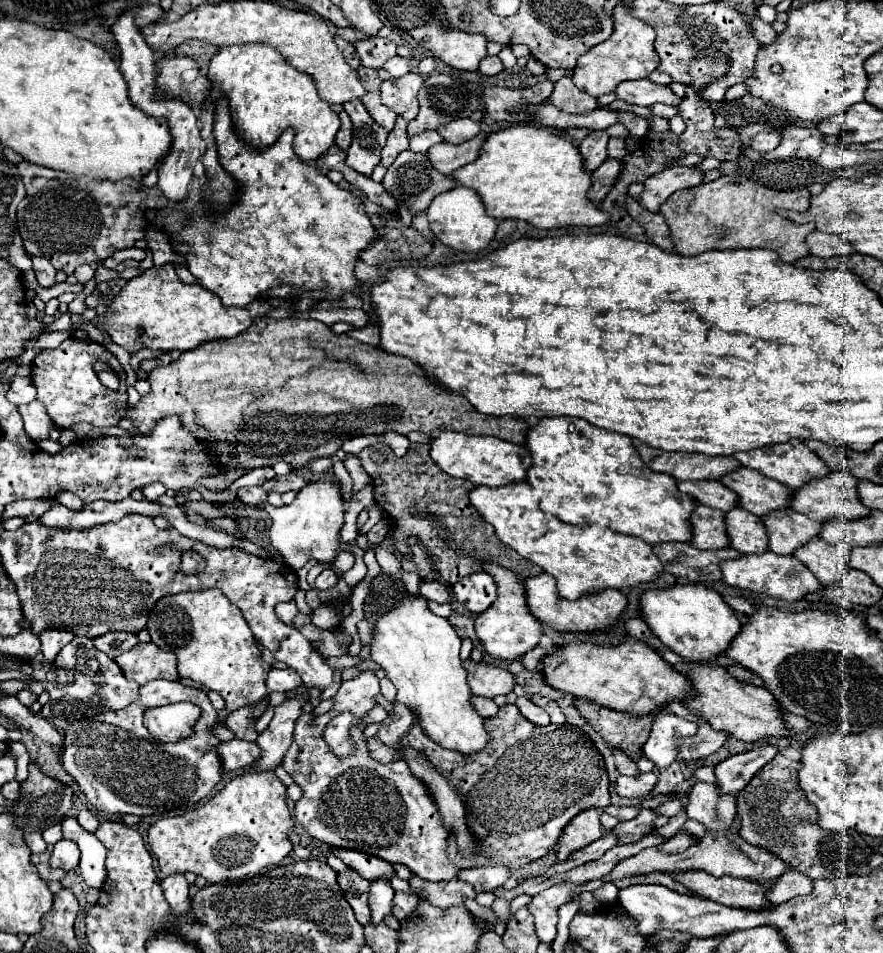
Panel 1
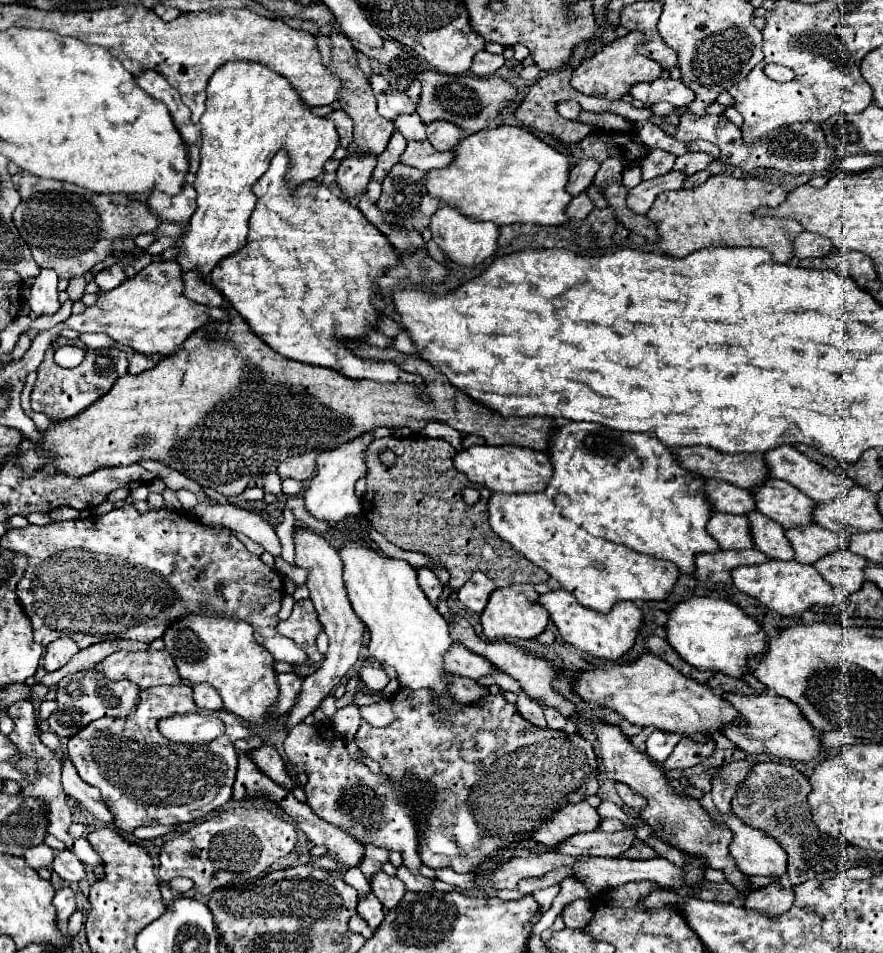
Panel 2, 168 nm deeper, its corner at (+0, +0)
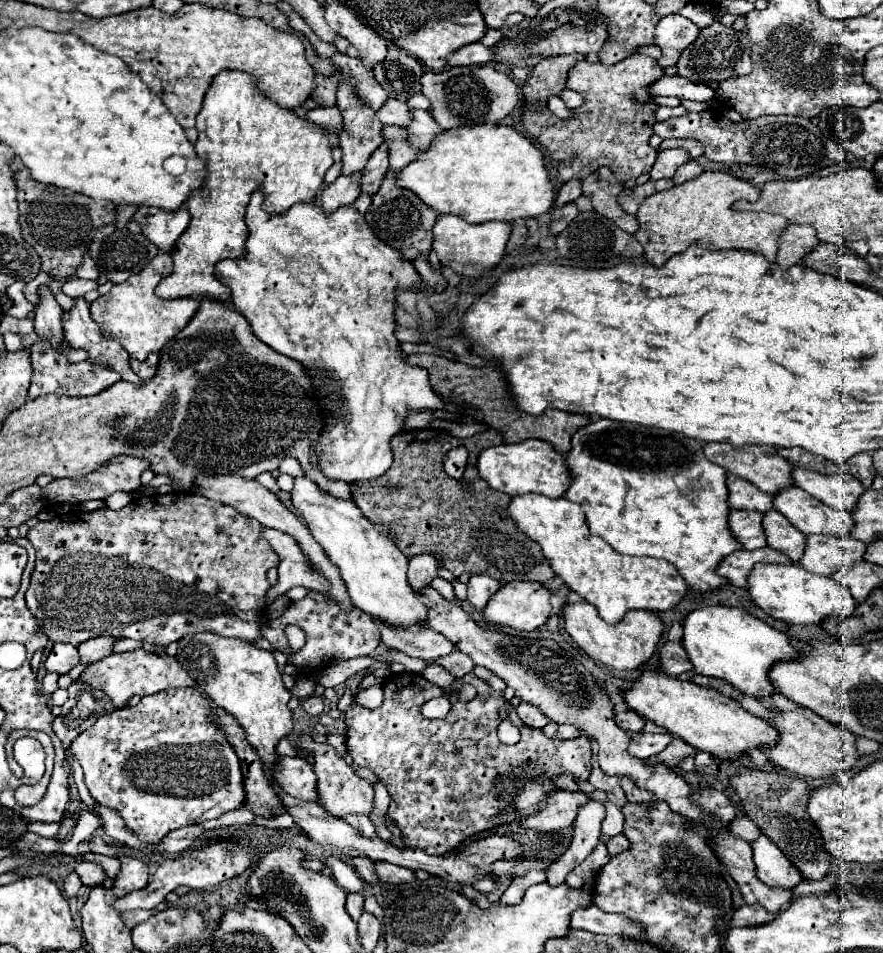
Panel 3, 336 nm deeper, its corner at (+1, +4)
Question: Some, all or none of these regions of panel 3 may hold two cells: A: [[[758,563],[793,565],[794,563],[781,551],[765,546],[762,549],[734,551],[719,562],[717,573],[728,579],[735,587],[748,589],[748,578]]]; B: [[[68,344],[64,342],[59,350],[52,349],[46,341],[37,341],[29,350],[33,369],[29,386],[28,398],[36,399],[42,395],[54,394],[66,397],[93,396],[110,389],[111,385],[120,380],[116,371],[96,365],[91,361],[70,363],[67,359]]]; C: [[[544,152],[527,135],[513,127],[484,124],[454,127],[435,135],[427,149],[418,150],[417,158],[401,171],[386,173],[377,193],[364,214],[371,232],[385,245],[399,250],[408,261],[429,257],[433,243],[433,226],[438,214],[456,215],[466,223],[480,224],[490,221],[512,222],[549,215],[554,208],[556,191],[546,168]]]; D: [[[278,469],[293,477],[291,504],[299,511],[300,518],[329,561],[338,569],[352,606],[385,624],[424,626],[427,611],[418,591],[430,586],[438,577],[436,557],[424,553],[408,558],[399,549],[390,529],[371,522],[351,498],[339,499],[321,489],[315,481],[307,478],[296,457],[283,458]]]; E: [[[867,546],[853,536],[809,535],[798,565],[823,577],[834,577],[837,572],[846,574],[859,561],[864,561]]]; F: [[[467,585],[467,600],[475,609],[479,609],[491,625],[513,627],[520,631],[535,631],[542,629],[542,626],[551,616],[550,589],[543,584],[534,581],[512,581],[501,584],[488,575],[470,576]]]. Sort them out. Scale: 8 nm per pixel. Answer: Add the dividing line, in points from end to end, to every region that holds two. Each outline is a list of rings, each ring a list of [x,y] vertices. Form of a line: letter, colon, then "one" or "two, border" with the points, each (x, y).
A: one
B: one
C: two, border (397, 173), (395, 183), (398, 186), (416, 194), (438, 213)
D: two, border (409, 558), (407, 562), (407, 582), (417, 592)
E: one
F: two, border (502, 584), (483, 607), (483, 610)

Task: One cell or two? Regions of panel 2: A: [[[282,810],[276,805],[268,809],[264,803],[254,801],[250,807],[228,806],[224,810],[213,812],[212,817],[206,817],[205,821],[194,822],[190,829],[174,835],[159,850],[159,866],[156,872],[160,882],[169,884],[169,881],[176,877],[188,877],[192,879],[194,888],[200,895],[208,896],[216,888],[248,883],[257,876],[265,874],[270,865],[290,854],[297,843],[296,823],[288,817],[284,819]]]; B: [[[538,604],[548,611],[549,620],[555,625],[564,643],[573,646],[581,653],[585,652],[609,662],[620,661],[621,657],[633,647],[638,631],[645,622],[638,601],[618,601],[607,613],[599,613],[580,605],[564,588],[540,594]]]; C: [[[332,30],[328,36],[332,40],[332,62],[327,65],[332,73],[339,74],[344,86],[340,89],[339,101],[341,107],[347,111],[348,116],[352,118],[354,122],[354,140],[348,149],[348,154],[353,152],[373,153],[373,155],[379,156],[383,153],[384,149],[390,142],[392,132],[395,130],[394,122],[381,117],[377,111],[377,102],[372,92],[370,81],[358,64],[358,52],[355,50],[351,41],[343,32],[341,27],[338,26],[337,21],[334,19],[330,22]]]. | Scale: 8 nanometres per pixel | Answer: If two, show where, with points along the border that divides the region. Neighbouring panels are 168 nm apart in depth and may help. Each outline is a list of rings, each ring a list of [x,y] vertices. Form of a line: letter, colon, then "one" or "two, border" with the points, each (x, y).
A: one
B: one
C: one

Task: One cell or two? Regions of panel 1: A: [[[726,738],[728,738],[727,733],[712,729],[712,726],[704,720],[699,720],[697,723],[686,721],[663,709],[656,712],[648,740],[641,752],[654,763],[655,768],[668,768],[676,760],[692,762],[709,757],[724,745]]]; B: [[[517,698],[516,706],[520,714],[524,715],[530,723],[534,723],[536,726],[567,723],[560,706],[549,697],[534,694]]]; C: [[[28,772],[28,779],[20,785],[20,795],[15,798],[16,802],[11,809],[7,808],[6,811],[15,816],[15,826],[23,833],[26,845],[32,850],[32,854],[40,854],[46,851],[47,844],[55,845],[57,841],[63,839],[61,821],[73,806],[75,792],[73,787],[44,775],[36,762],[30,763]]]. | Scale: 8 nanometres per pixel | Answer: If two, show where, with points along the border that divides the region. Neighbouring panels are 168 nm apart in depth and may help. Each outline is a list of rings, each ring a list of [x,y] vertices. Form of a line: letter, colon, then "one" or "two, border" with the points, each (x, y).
A: two, border (699, 722), (698, 728), (692, 734), (677, 741), (677, 759)
B: two, border (529, 696), (547, 714), (551, 723)
C: two, border (60, 824), (58, 822), (52, 824), (42, 834), (46, 844)

